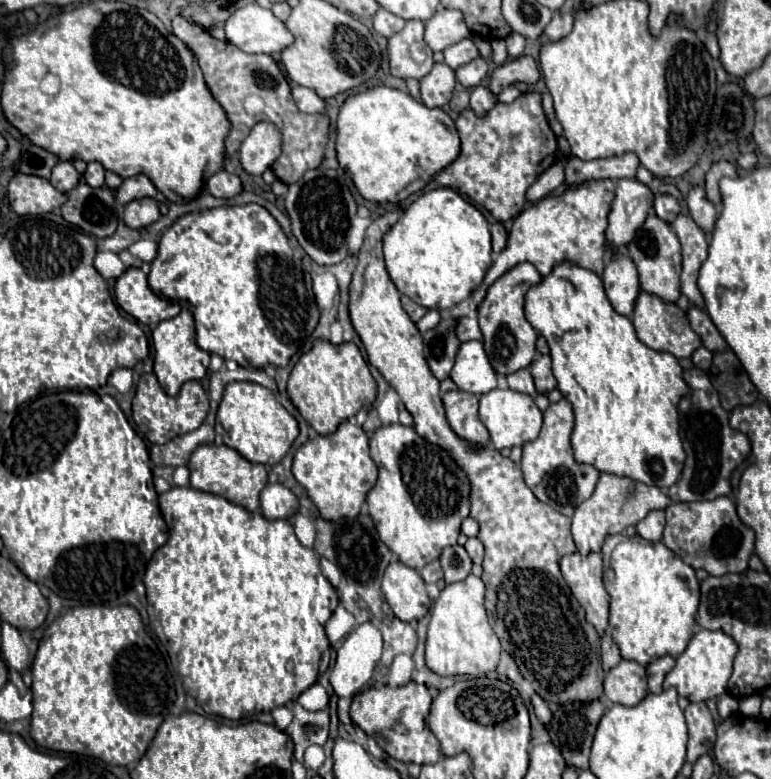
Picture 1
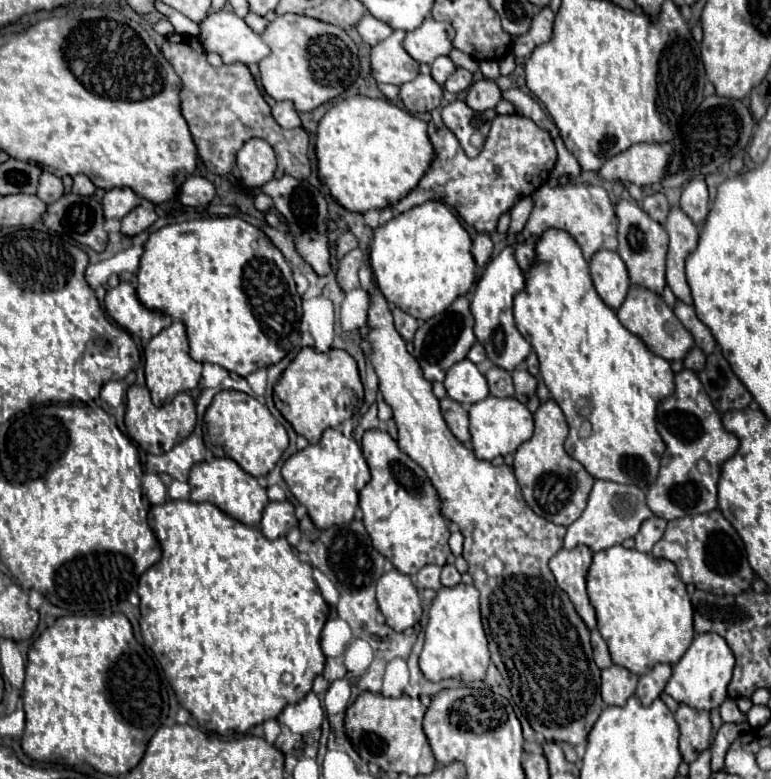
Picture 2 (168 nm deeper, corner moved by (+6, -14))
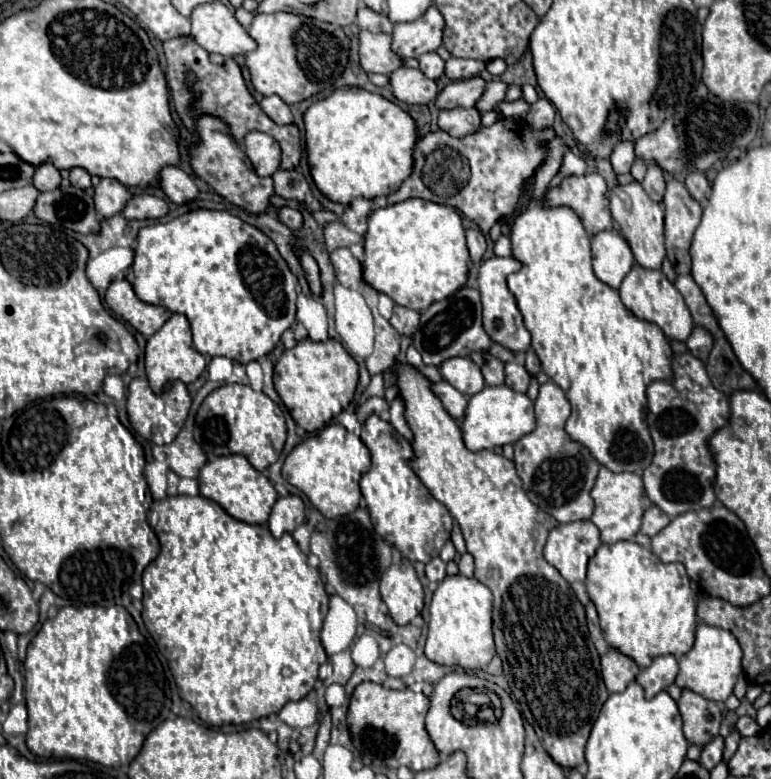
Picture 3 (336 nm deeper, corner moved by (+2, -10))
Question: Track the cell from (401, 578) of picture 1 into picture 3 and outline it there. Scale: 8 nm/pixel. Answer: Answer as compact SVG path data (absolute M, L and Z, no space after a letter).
M408 559L386 569L380 579L380 595L398 625L408 625L424 607L424 589Z

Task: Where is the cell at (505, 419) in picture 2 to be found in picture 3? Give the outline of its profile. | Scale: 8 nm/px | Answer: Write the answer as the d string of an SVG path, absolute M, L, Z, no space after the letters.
M486 385L482 391L468 399L468 407L460 423L460 429L464 445L470 451L496 449L506 443L516 443L522 435L528 435L534 429L534 405L524 393L516 393L506 385Z

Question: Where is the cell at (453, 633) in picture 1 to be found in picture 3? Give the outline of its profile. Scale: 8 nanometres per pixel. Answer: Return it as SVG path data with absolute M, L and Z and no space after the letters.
M446 575L430 603L430 625L426 657L438 665L462 667L466 671L486 669L496 655L492 637L492 591L474 577Z

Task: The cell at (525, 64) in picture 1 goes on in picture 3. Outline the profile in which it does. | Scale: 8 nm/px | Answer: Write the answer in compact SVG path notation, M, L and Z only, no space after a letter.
M472 77L464 81L448 83L436 97L434 105L438 109L454 109L454 107L474 107L478 97L484 93L486 81L482 77Z

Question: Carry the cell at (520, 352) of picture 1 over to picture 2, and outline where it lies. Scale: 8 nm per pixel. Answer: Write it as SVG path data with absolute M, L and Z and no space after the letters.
M510 241L510 245L488 263L482 279L476 285L474 299L470 305L472 315L476 319L476 325L474 325L476 339L486 349L488 359L496 367L502 367L504 371L514 371L520 363L526 361L528 353L532 351L530 343L518 333L518 329L514 325L514 315L512 315L514 295L518 295L518 291L522 291L522 287L526 287L526 279L512 253L514 253L514 241Z

